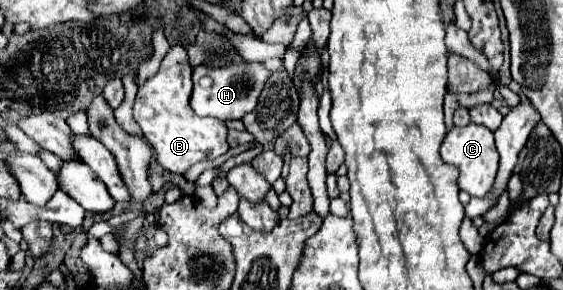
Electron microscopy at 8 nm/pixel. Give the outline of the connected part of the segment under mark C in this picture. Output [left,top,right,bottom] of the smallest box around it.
[441,123,499,199]

